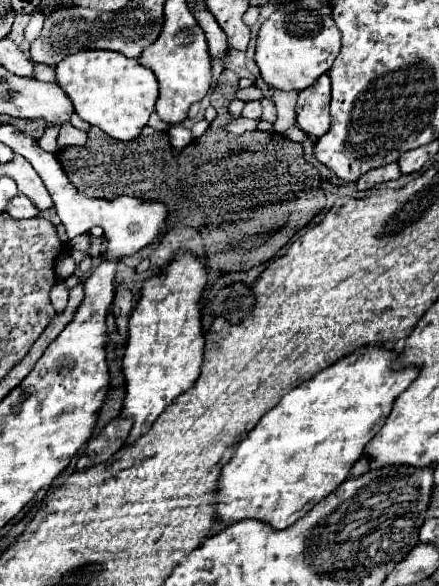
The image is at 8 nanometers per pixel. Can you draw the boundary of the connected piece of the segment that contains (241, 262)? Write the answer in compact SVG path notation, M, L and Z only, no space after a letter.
M223 71L211 95L211 105L217 109L217 119L209 125L205 135L179 151L179 155L173 155L173 147L165 131L155 131L147 127L133 141L113 141L101 129L91 127L87 145L59 149L57 159L75 187L89 185L91 197L113 199L117 197L117 193L121 193L163 201L169 209L169 221L173 221L173 225L185 223L199 231L211 269L219 271L219 259L223 259L221 265L225 265L225 269L221 271L247 271L275 257L275 253L283 245L287 245L295 233L307 227L309 221L325 209L325 191L319 189L319 171L309 161L305 161L303 147L299 143L293 143L279 133L245 131L243 135L233 135L225 129L225 123L233 117L223 105L229 105L227 97L235 97L237 89L239 87L237 81L233 81L233 71Z

